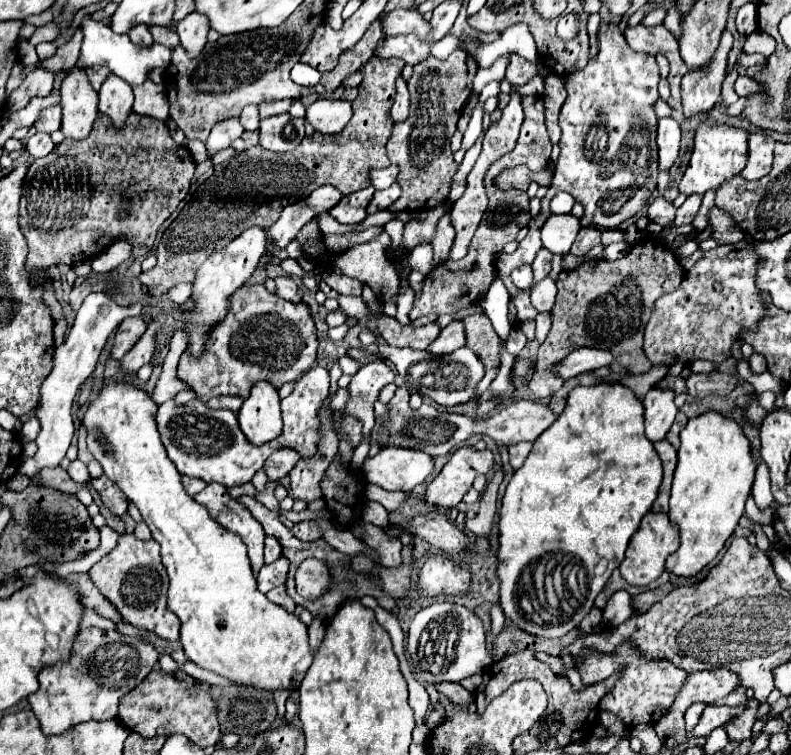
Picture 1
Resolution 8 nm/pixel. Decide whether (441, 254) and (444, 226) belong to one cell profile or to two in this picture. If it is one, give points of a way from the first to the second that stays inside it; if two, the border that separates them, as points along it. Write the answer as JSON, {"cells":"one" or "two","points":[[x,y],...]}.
{"cells":"one","points":[[442,240]]}

